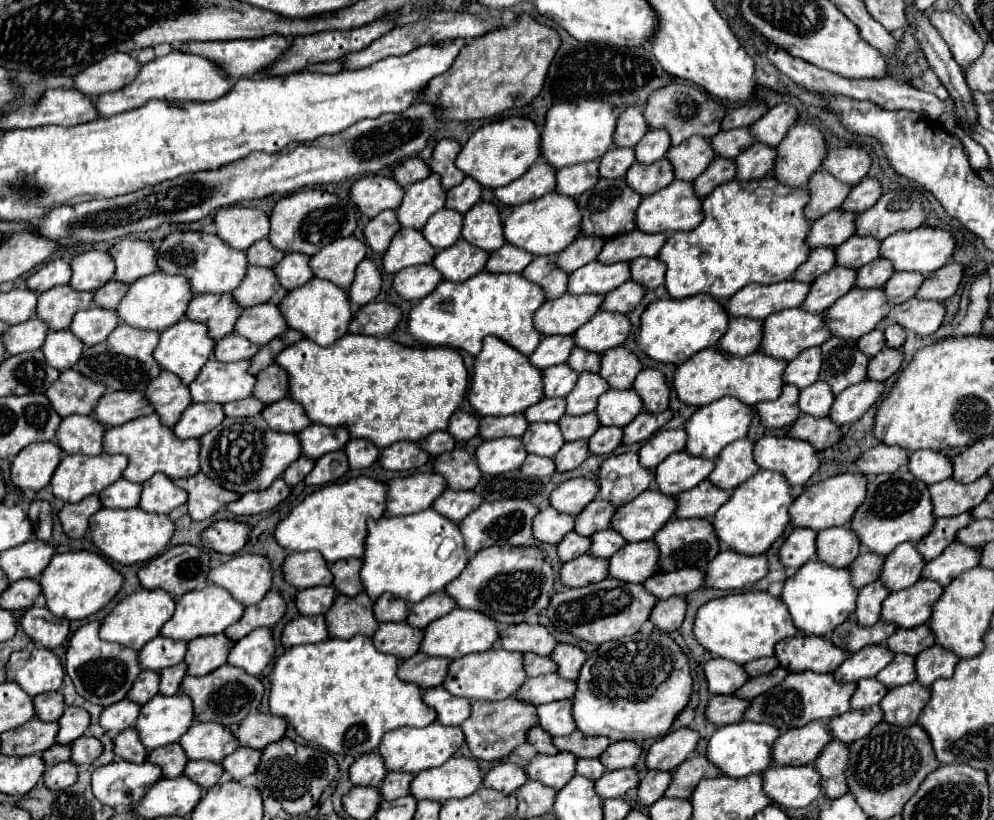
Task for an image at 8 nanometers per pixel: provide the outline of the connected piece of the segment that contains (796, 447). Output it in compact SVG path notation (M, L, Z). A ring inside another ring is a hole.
M763 437L753 447L753 459L759 469L785 475L791 487L803 485L819 467L817 451L807 441L791 437Z

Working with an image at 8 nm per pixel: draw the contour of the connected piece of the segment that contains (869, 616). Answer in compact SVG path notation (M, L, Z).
M881 581L869 583L867 587L863 587L859 591L859 599L857 599L857 607L855 607L855 621L861 627L871 627L879 621L879 611L881 611L881 603L883 599L889 595L889 591L881 585Z

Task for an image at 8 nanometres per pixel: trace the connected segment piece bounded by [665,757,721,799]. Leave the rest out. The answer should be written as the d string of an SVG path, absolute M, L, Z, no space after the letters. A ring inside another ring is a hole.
M691 757L683 761L673 773L671 773L671 783L665 791L665 797L675 797L675 799L689 799L695 783L707 777L719 777L721 771L713 767L705 757Z

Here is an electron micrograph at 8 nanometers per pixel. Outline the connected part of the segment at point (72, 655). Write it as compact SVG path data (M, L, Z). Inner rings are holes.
M91 621L73 633L65 651L65 671L81 697L95 705L109 707L125 699L141 669L137 665L137 651L99 639L99 625L99 621Z

